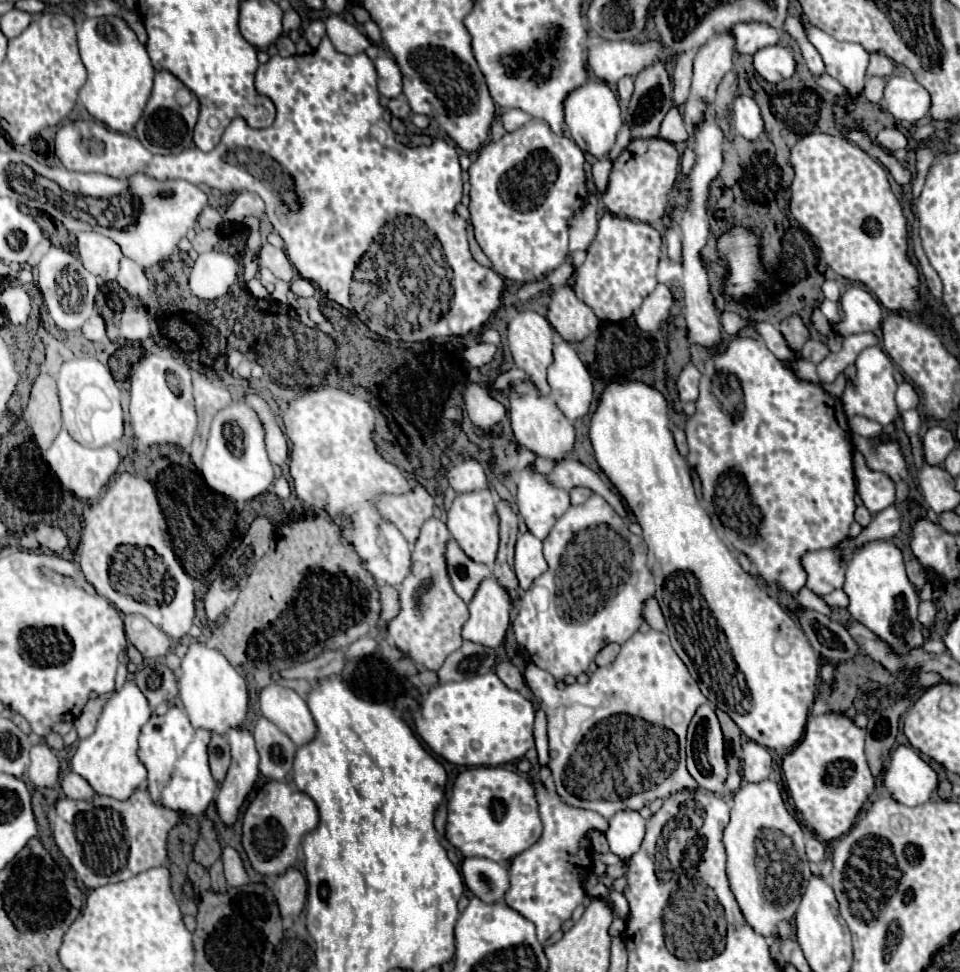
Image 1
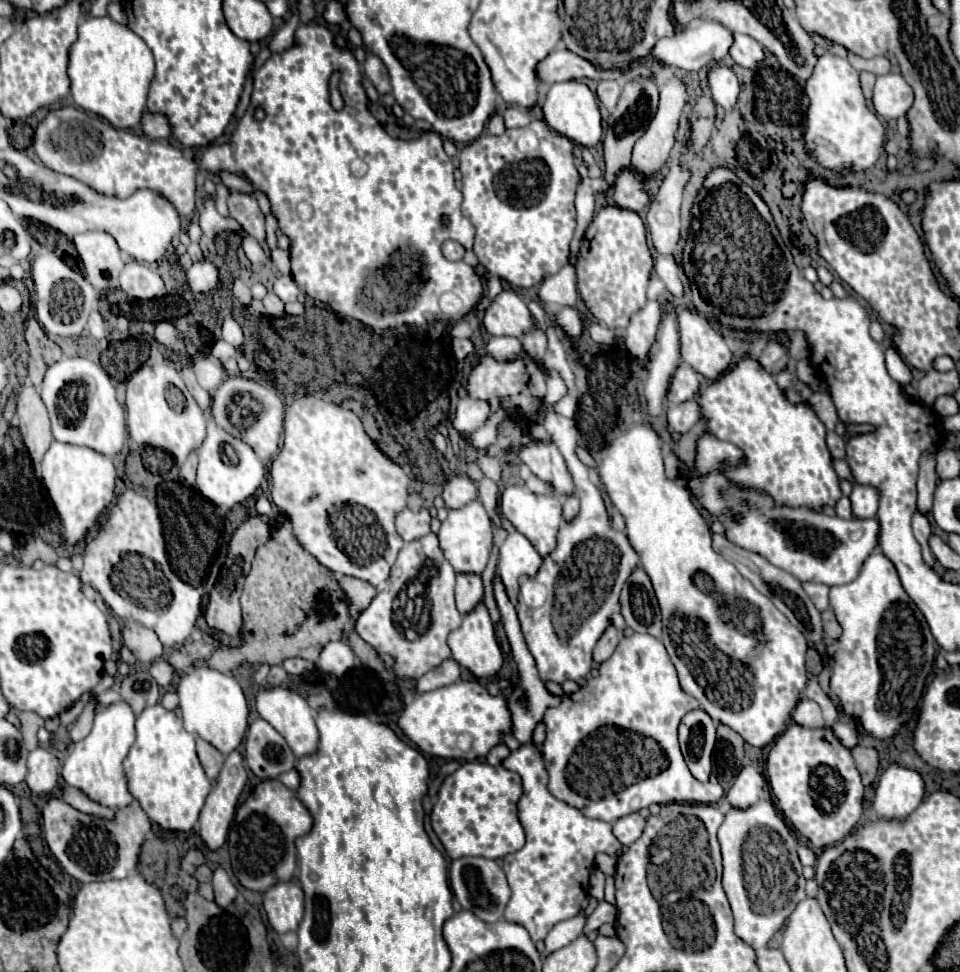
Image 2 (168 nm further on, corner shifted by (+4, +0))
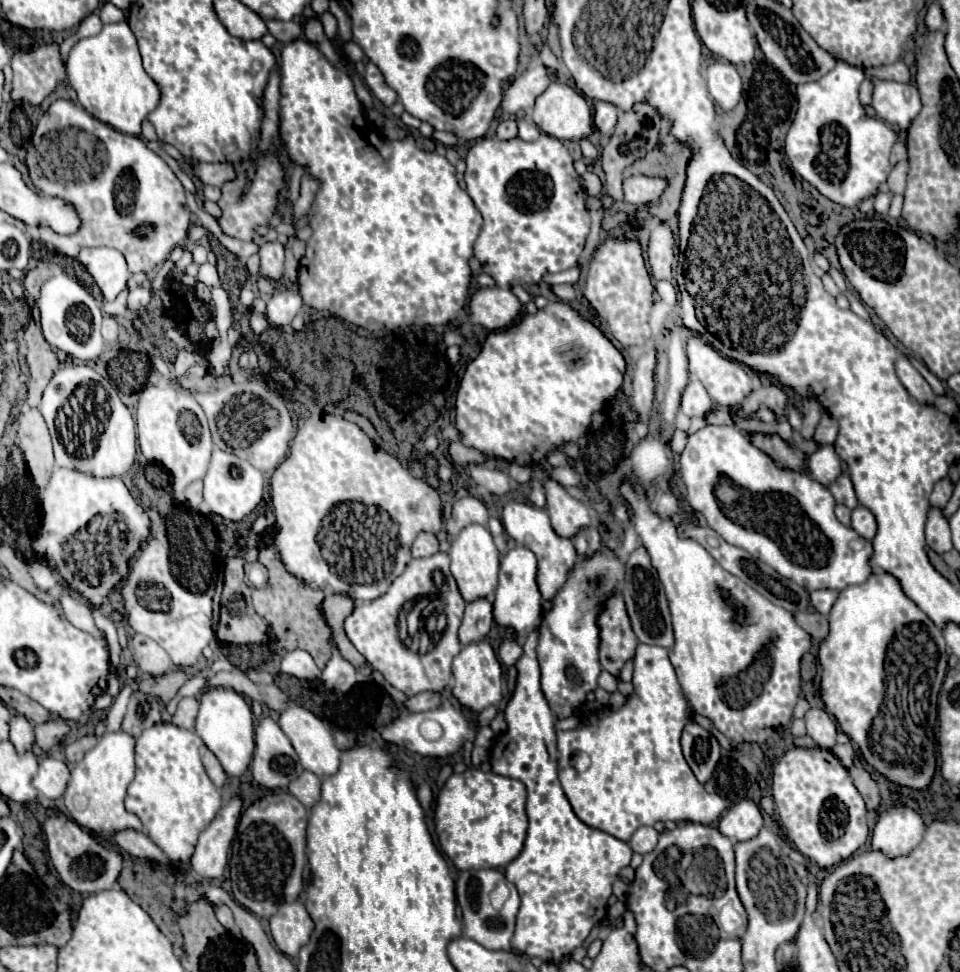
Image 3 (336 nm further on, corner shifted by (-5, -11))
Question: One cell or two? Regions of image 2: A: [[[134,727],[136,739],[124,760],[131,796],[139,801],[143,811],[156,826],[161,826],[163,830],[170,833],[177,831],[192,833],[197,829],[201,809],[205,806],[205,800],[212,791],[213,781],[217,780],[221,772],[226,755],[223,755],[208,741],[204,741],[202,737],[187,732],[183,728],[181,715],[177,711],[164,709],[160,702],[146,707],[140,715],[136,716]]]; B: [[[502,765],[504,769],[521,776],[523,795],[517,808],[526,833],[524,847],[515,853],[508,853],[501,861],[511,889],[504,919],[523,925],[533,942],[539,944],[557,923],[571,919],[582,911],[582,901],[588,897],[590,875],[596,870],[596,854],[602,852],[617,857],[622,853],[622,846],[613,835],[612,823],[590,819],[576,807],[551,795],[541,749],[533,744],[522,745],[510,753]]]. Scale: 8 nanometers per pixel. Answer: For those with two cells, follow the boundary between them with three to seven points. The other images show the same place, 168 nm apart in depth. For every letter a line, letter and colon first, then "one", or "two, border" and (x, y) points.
A: two, border (196, 736), (196, 754), (204, 773), (212, 781)
B: one

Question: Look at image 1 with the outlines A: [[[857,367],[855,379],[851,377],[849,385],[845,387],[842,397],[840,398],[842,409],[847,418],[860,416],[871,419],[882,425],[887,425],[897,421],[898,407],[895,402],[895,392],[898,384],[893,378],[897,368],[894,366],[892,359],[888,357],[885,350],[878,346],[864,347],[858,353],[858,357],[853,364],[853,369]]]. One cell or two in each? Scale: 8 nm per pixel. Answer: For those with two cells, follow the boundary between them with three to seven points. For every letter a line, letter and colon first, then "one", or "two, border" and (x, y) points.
A: one

